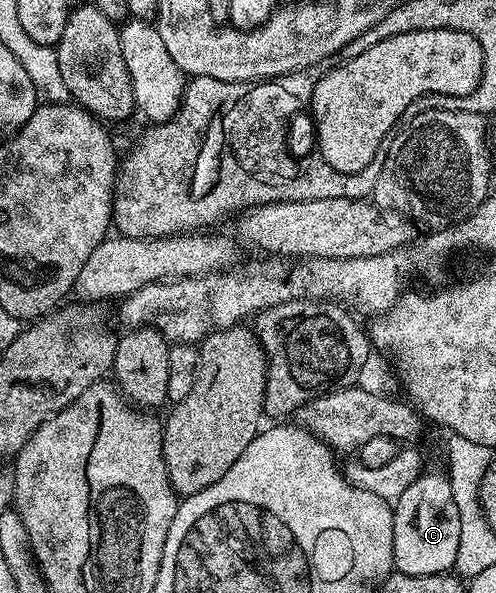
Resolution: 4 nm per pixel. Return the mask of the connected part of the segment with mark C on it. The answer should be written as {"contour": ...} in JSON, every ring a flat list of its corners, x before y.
{"contour":[[422,472,411,484,411,488,407,488,407,492,403,492,395,499,393,506,393,568,396,573,406,574,407,576,431,576,432,574,443,574,453,570,455,564,455,552,459,552,459,508,455,508,455,496,451,496,451,484,448,477,444,473,429,474]]}

